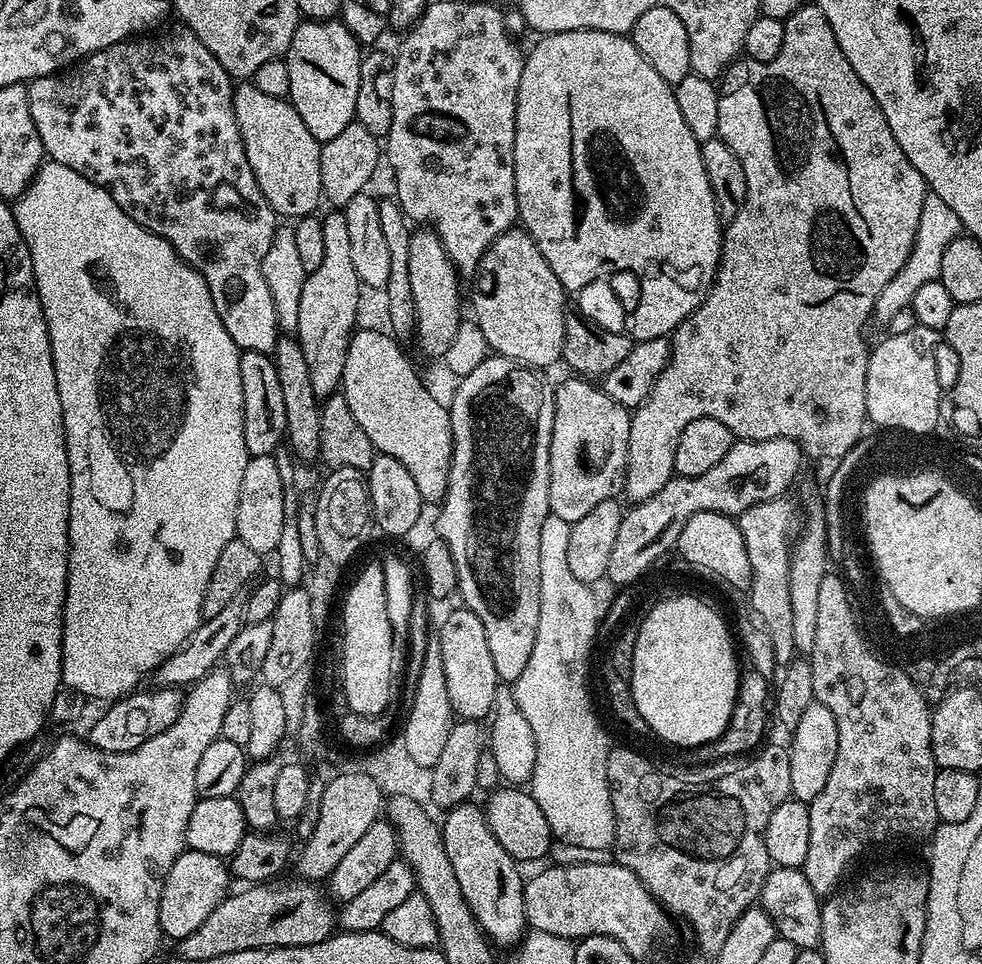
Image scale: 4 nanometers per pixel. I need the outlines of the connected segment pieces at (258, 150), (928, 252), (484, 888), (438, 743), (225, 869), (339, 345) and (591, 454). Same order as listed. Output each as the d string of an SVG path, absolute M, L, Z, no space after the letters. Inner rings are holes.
M250 82L235 85L232 101L234 118L246 150L246 162L250 162L250 170L254 170L258 190L262 190L266 202L270 202L280 218L313 215L316 207L322 204L321 141L306 130L306 122L302 122L298 110L294 110L287 99L273 98Z
M929 191L928 197L922 202L922 215L918 218L918 234L914 234L914 246L910 250L910 258L906 258L902 270L898 270L898 274L894 274L894 278L890 278L890 282L886 282L886 286L882 286L882 294L878 294L872 307L870 320L873 325L876 323L886 326L890 322L890 318L894 318L894 314L898 314L898 310L911 305L914 293L919 287L925 282L940 279L942 257L946 246L950 246L950 242L954 242L954 238L958 238L961 234L958 214L954 214L954 210L950 210L950 206L946 206L946 202L942 202L942 198L938 198L938 194Z
M465 802L447 809L442 820L442 835L446 858L454 866L454 878L462 890L462 898L470 906L474 918L480 924L489 941L505 940L515 945L525 935L528 919L524 909L524 881L520 876L517 861L494 838L484 817L483 807L475 808L472 802Z
M432 634L424 648L424 657L420 660L420 673L416 676L416 689L412 692L412 705L408 708L408 717L404 720L402 739L407 753L420 766L431 769L438 762L445 749L446 738L454 723L454 713L450 694L446 694L446 666L442 666L442 646L439 635Z
M186 850L170 866L170 874L166 874L166 882L162 886L162 898L158 906L158 922L161 933L173 942L186 938L186 934L194 934L206 918L220 905L225 896L229 895L228 880L230 868L221 857L214 854L202 854Z
M332 210L329 216L323 217L322 239L326 246L322 262L318 265L318 270L309 272L304 277L302 298L298 301L298 326L294 333L306 358L306 366L310 366L310 383L317 398L327 398L341 387L346 366L346 350L352 341L352 333L358 327L356 315L360 312L360 292L362 293L358 270L354 270L354 261L350 254L350 233L346 227L343 211Z
M571 378L555 385L554 426L550 438L550 494L548 510L551 515L566 518L568 524L578 522L589 510L594 510L598 502L617 499L624 492L624 482L628 478L628 447L630 446L629 409L624 408L614 398L604 392L603 387L594 385L584 378Z

